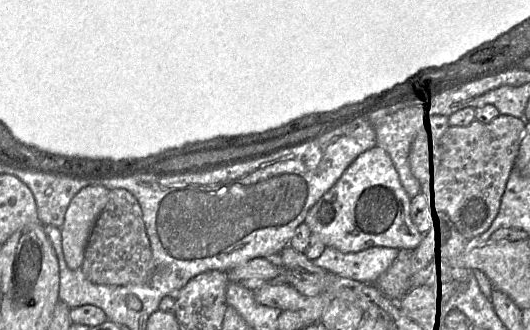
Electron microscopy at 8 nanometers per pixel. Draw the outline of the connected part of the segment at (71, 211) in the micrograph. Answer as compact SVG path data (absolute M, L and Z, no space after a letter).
M94 185L81 189L72 198L60 228L63 255L69 269L81 268L91 232L108 194L105 187Z

